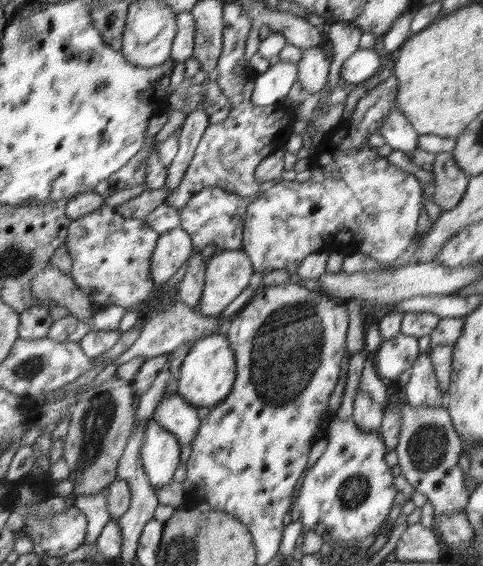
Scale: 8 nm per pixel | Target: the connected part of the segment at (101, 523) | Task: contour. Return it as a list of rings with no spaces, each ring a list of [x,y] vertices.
[[[109,486],[98,494],[81,494],[76,497],[73,503],[87,519],[87,532],[84,538],[84,545],[96,543],[104,526],[112,519],[107,508],[107,492]]]

